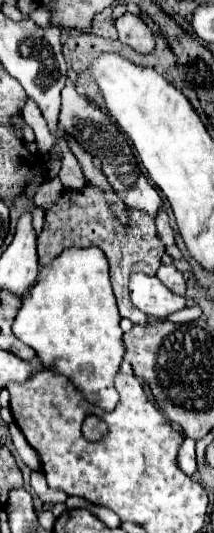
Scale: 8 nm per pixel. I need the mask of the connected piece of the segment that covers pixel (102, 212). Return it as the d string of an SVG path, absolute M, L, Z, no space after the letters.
M85 185L83 189L67 189L61 193L61 199L55 201L49 211L45 211L45 225L43 225L41 235L37 237L37 253L39 253L39 265L43 267L49 261L53 261L57 255L61 255L63 249L69 249L69 247L99 247L99 249L103 249L103 253L107 255L109 265L111 265L111 285L113 285L113 291L117 297L117 307L119 307L121 317L127 317L133 323L145 325L147 315L143 311L139 311L137 307L133 307L133 303L129 299L129 273L143 271L147 275L155 275L161 265L161 255L165 253L165 245L157 237L155 221L151 215L145 215L143 211L131 211L131 207L127 207L127 211L129 211L129 227L121 227L121 223L117 223L117 219L113 219L113 211L111 211L109 203L105 203L105 195L101 195L101 191L97 191L97 187Z

